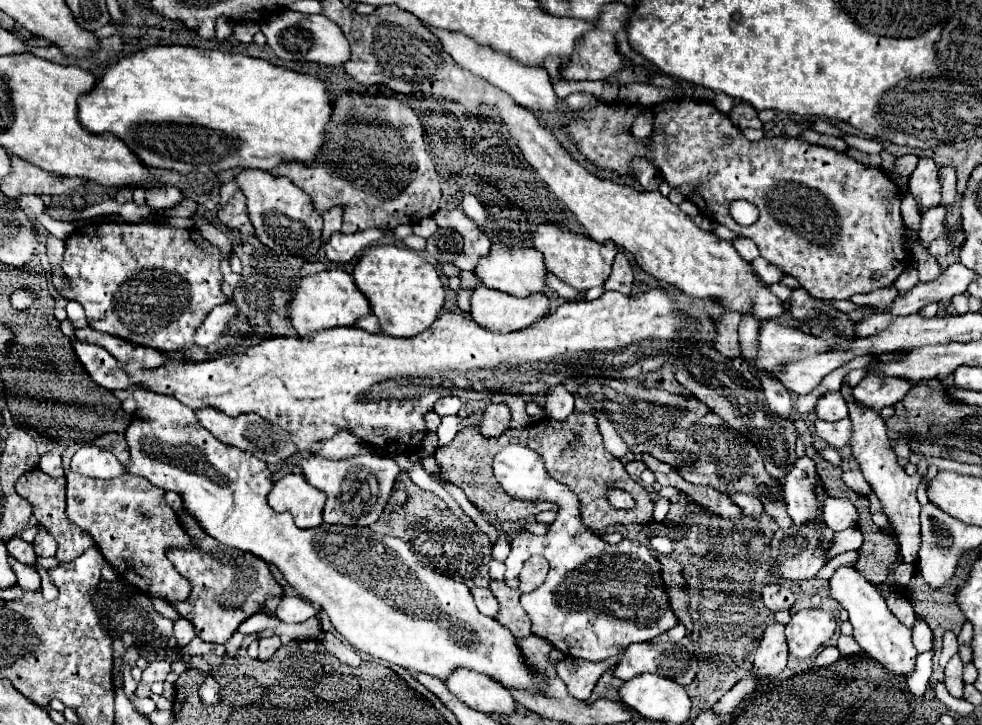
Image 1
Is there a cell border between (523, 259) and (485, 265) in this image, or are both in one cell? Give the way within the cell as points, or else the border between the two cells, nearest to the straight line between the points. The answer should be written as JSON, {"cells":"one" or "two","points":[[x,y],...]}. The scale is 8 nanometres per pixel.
{"cells":"one","points":[[505,268]]}

